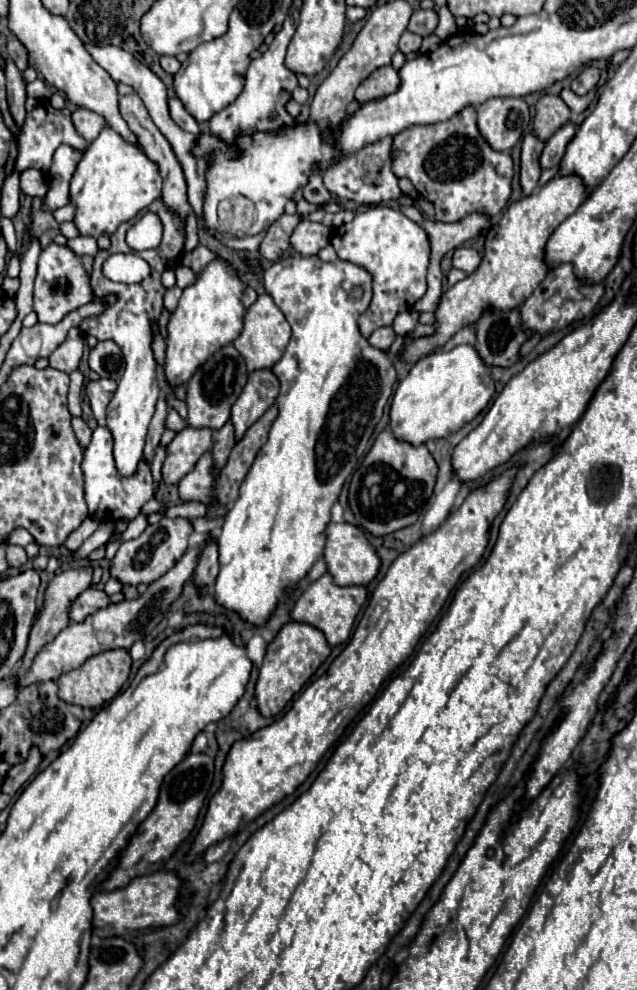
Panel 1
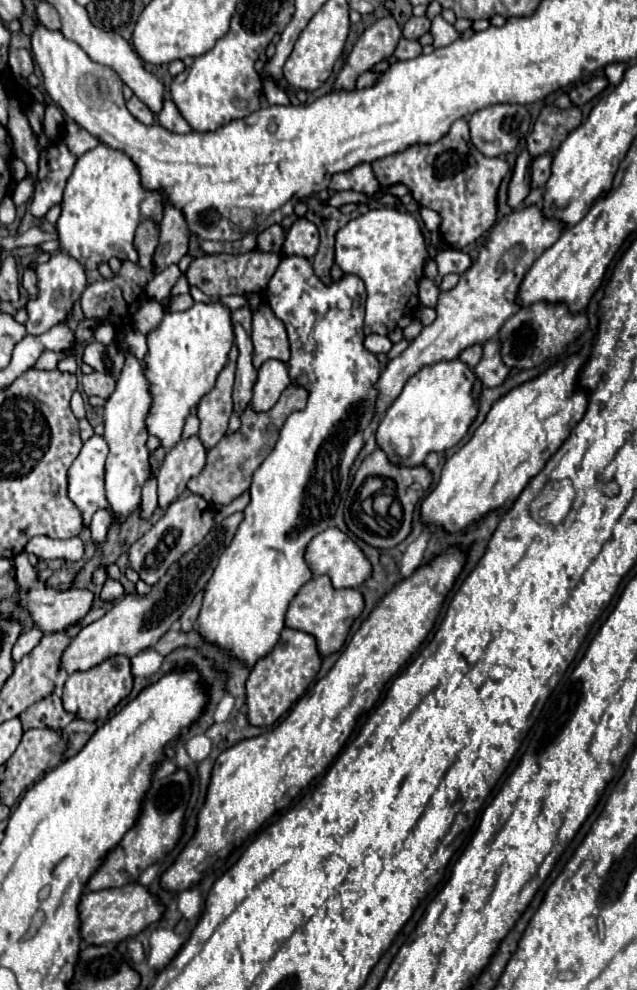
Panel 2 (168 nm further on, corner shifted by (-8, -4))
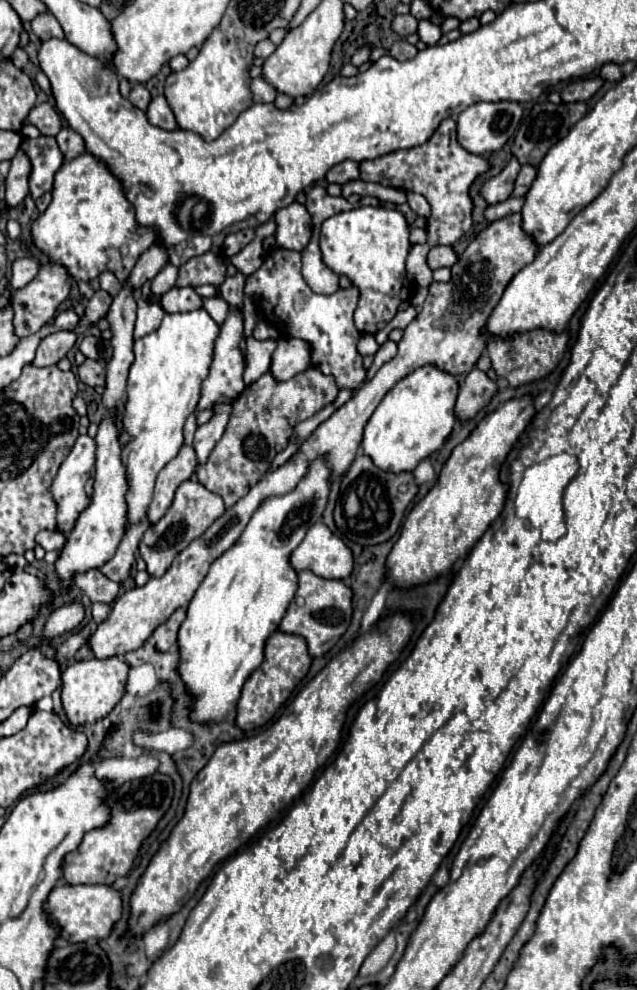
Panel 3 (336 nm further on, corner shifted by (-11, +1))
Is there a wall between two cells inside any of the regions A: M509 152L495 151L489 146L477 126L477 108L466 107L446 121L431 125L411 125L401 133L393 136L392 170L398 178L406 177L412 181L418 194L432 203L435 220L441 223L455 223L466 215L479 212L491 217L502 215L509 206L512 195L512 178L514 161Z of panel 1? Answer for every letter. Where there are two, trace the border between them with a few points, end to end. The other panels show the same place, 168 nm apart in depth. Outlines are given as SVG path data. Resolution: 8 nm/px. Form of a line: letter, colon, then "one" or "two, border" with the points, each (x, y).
A: one

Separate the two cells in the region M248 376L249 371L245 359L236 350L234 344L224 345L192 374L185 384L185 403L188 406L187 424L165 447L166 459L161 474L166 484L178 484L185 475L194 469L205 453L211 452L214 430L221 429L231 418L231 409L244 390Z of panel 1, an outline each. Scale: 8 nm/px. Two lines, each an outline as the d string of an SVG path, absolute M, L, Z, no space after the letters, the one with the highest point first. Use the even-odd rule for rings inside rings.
M234 344L224 345L215 355L209 357L203 365L192 374L185 384L188 406L187 425L191 427L209 427L221 429L231 418L231 409L240 397L248 381L249 371L244 357L236 350Z
M186 424L177 433L165 447L166 459L161 474L166 484L178 484L213 447L214 430L209 427L197 428Z

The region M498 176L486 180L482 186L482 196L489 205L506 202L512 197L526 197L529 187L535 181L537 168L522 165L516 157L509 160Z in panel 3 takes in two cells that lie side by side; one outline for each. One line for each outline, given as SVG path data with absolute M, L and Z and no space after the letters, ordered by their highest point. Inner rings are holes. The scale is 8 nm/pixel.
M516 157L509 160L498 176L486 180L482 186L482 196L489 205L506 202L512 198L515 179L521 171L522 164Z
M530 164L522 165L518 177L515 179L515 186L512 197L526 197L529 187L535 181L537 176L537 168L530 166Z

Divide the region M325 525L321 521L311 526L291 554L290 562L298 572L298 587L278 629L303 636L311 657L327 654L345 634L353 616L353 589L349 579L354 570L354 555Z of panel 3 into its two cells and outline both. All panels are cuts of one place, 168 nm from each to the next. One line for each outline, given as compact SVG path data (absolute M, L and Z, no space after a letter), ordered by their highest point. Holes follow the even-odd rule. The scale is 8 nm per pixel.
M323 521L307 530L290 562L297 572L311 570L321 578L349 582L354 570L352 550Z
M311 570L298 572L298 587L295 596L283 615L278 631L303 636L311 657L327 654L347 631L353 616L353 589L349 582L317 576Z

